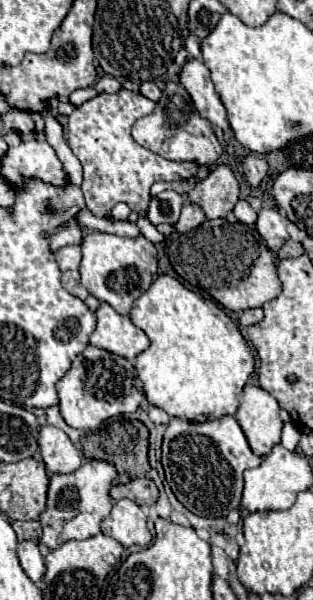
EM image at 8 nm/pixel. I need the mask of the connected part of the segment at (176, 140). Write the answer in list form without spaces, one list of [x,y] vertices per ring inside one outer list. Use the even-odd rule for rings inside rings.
[[[171,81],[165,85],[163,95],[157,101],[155,111],[147,117],[141,117],[133,125],[133,139],[141,147],[145,147],[145,149],[169,159],[169,161],[197,161],[201,165],[196,175],[198,182],[203,181],[209,175],[209,167],[223,153],[223,147],[217,141],[213,127],[209,125],[209,121],[205,121],[197,113],[189,93],[185,91],[185,87],[179,85],[179,83],[171,83]]]

